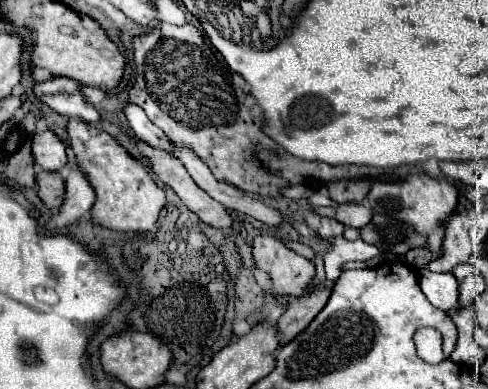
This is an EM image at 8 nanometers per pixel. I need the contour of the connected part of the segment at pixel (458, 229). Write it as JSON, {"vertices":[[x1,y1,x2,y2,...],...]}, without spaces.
{"vertices":[[468,212,462,214,454,214,448,222,446,228,446,236,444,236,444,256,438,260,432,260,428,264,428,270,432,272,452,272,452,268,456,264,462,264,470,258,472,252,472,242,468,236,472,224,472,216]]}

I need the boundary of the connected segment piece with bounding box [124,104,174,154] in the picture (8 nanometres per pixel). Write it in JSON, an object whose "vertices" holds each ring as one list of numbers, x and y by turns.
{"vertices":[[128,104,124,114,126,114,126,118,128,118,128,122,130,122,130,126,132,126,138,140,142,140,142,142,146,142,146,144,150,144,150,146,154,146,158,150,164,150,168,154,174,152,170,138,158,126,150,124,150,120,142,112,142,108,138,108,134,104]]}

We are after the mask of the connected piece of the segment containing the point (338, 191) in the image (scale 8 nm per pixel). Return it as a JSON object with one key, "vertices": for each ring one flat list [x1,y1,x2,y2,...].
{"vertices":[[338,180,328,184,330,198,336,204,362,202,370,190,370,180]]}

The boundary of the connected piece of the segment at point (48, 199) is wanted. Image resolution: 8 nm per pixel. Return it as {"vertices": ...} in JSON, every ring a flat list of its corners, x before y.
{"vertices":[[38,172,36,182,38,182,38,196,42,198,42,202,52,210,60,208,66,192,62,176,58,172]]}

